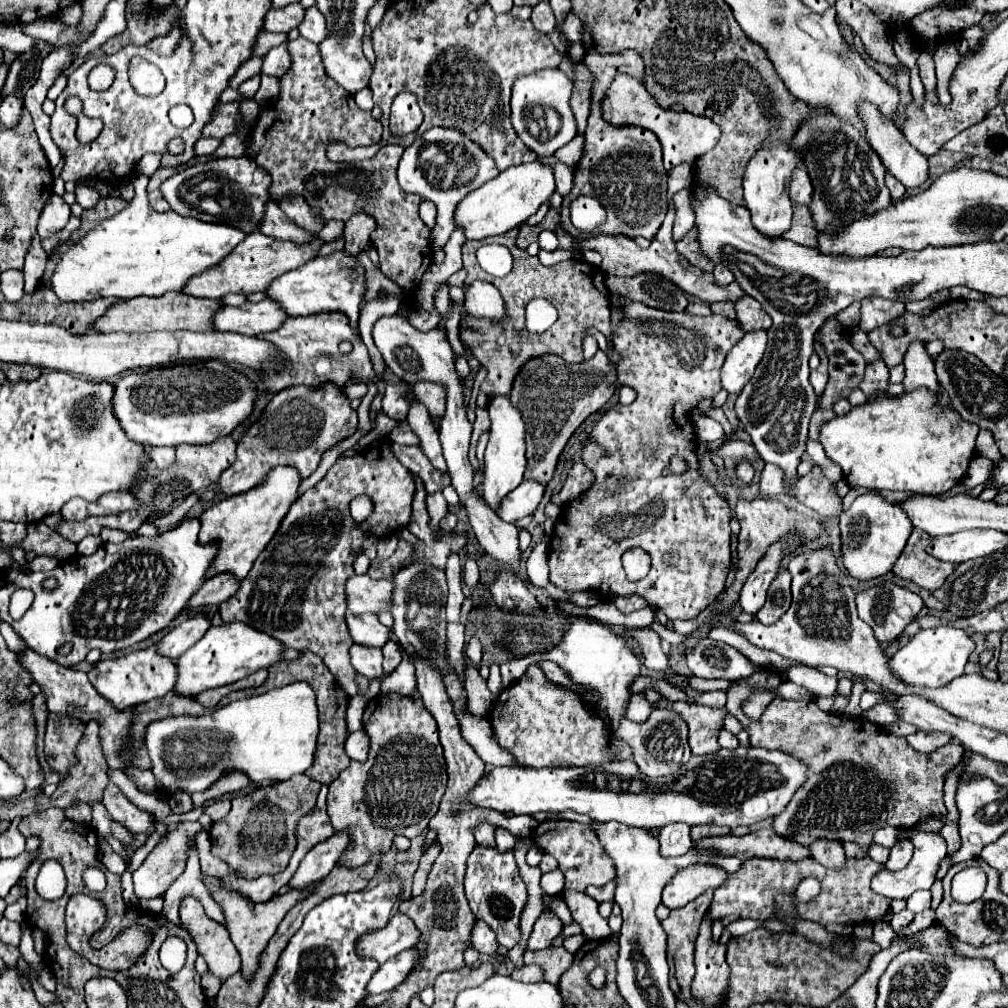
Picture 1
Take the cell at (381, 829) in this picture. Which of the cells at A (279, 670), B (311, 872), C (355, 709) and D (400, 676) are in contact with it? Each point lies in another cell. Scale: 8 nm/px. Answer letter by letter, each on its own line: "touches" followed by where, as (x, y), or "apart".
A: touches (340, 772)
B: touches (348, 844)
C: touches (364, 709)
D: touches (396, 693)

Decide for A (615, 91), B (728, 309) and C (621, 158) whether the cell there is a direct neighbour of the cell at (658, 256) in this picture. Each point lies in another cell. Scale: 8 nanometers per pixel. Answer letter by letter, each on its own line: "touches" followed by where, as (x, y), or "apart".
A: touches (682, 162)
B: touches (723, 301)
C: touches (667, 206)

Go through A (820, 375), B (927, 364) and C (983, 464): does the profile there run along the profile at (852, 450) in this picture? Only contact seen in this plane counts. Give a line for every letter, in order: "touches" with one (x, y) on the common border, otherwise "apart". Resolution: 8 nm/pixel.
A: apart
B: touches (924, 386)
C: touches (968, 466)

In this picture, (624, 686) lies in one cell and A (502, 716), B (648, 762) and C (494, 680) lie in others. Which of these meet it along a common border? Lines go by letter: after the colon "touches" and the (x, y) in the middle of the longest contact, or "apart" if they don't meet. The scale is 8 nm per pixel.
A: touches (607, 732)
B: touches (617, 728)
C: touches (501, 677)

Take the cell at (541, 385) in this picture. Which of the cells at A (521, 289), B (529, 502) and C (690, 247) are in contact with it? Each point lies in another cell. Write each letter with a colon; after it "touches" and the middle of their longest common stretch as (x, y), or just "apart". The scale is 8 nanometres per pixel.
A: touches (538, 356)
B: touches (536, 479)
C: apart

